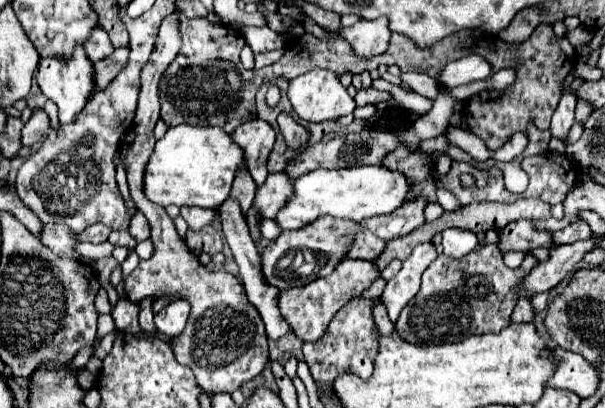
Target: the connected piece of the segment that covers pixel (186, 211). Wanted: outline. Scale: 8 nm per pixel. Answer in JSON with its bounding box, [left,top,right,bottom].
[181,206,219,230]

